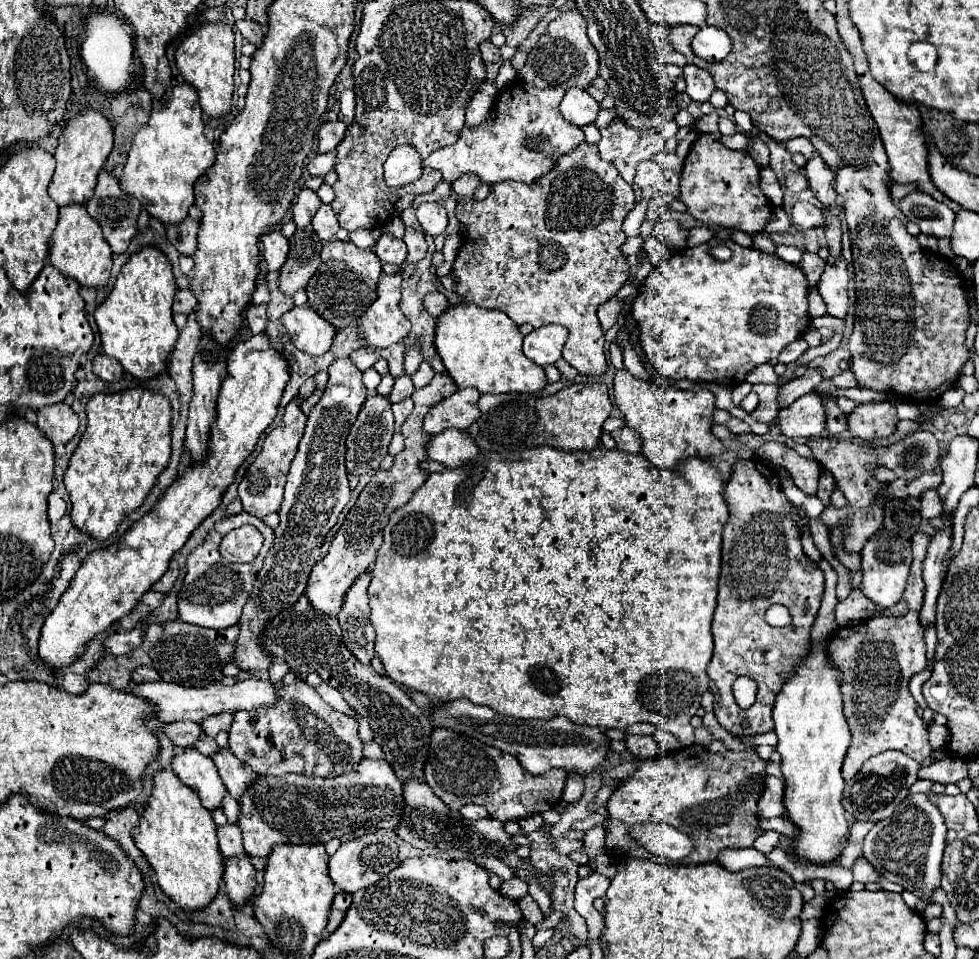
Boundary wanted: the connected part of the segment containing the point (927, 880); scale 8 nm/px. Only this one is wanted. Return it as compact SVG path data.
M912 795L906 797L888 819L878 821L870 829L870 833L864 837L862 855L888 881L898 883L918 897L930 901L932 889L940 885L940 861L946 847L946 831L944 819L930 803L928 795Z

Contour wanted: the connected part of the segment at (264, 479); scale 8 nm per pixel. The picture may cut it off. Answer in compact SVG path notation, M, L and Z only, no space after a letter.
M294 397L286 405L284 417L268 433L258 457L248 467L244 479L238 485L238 497L240 497L242 505L244 505L244 511L248 511L254 517L264 519L266 515L280 511L280 503L282 503L282 497L284 497L286 475L288 475L290 463L292 463L292 459L294 459L296 451L298 451L298 443L300 443L300 439L304 435L304 427L306 427L306 413L302 411L302 403L304 403L304 397Z

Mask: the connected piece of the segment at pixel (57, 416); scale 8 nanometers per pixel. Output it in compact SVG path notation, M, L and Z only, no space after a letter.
M58 403L38 411L36 425L52 445L66 445L78 431L78 415L66 403Z

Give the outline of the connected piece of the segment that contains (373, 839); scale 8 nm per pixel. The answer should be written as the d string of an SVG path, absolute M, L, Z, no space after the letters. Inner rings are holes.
M378 831L372 835L364 835L358 839L350 839L340 845L340 849L330 859L330 877L334 881L336 891L340 893L356 893L378 883L390 871L398 867L398 845L390 839L388 833Z

